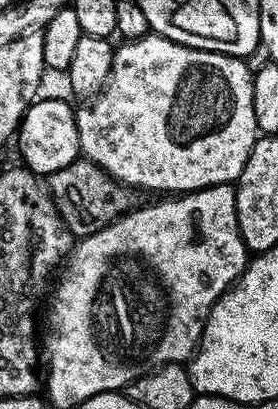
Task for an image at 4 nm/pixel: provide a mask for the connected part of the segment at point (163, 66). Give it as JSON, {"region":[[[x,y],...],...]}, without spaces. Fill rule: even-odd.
{"region":[[[149,33],[141,36],[140,39],[130,39],[119,44],[112,52],[112,64],[110,65],[110,75],[106,77],[104,82],[104,88],[99,93],[91,97],[85,98],[84,103],[81,107],[75,108],[76,113],[76,124],[78,125],[78,137],[80,138],[80,150],[83,158],[89,159],[91,163],[97,163],[99,167],[111,175],[113,179],[117,179],[118,182],[124,183],[126,186],[133,189],[141,189],[145,187],[148,191],[164,191],[160,193],[191,193],[193,191],[201,191],[203,187],[217,187],[219,183],[227,183],[229,185],[235,184],[236,180],[239,179],[242,169],[246,165],[246,161],[250,157],[250,149],[256,144],[258,138],[258,132],[256,129],[256,122],[254,121],[254,93],[252,92],[252,72],[249,71],[245,60],[243,58],[234,55],[223,55],[222,53],[214,53],[213,51],[203,51],[202,49],[194,49],[193,47],[187,47],[181,43],[175,43],[170,41],[166,37],[157,35],[155,33]]]}

